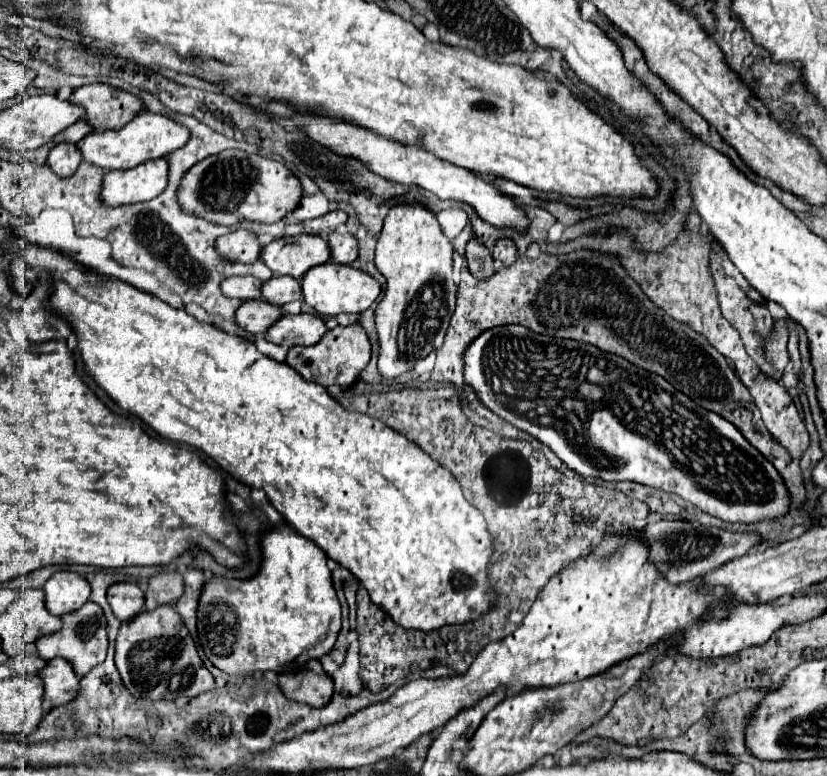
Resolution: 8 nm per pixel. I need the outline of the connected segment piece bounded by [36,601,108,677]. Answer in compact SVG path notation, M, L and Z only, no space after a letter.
M88 601L80 609L62 615L62 629L58 633L40 637L36 641L36 649L44 661L50 661L54 657L62 657L62 659L70 661L76 675L84 677L90 669L94 669L98 663L102 663L106 659L108 637L106 637L106 617L104 617L102 607L98 603Z

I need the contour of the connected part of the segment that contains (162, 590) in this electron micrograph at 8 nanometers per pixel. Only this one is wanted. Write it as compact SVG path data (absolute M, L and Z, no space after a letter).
M178 571L156 573L148 581L146 589L146 609L154 609L162 603L174 603L182 595L184 579Z

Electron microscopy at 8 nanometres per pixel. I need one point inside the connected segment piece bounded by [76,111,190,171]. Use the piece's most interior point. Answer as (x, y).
(148, 136)

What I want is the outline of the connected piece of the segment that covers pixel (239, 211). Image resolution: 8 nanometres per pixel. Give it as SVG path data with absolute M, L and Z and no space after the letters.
M222 151L190 167L178 187L178 203L184 213L198 215L216 225L238 225L240 221L276 223L286 217L302 197L302 185L282 163L246 151Z

